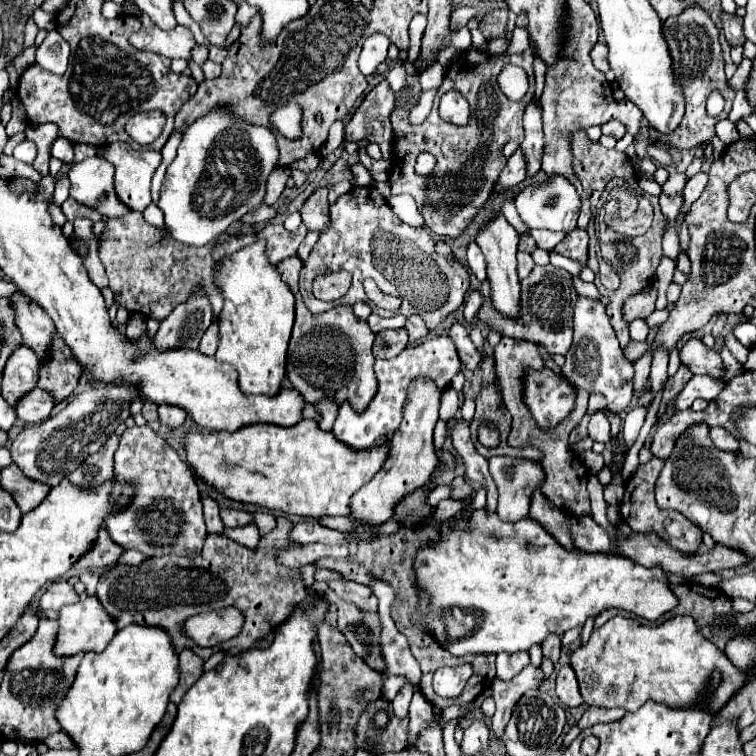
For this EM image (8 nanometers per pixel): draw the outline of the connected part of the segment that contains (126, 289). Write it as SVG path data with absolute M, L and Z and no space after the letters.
M127 213L117 218L107 218L103 238L99 242L99 257L105 263L109 275L109 287L115 295L117 307L125 307L129 313L141 313L149 319L163 321L179 303L191 299L197 291L205 291L213 315L217 317L223 307L221 293L213 285L213 267L225 255L231 255L255 239L265 239L263 231L255 235L233 237L229 233L213 239L205 247L191 247L179 243L169 231L145 223L141 213Z

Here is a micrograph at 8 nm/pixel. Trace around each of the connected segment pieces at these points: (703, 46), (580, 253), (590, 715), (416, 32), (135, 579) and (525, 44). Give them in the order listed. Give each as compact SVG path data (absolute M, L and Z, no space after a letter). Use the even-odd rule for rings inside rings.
M689 7L689 11L683 11L677 17L669 17L663 23L663 31L665 31L665 39L669 43L669 49L671 49L671 55L675 61L677 75L683 73L683 77L679 77L679 85L687 97L687 113L681 121L681 127L677 127L677 131L673 135L661 137L653 129L651 129L651 135L659 147L675 153L675 151L693 149L693 147L699 147L699 145L711 141L715 137L717 121L725 119L727 113L731 111L731 103L733 103L735 93L727 87L727 79L725 79L725 71L723 71L725 63L723 63L721 45L719 45L719 31L717 31L715 23L711 21L711 17L703 9ZM711 91L719 91L725 99L725 109L717 117L707 115L707 97L711 95Z
M573 229L571 233L567 233L567 237L561 243L553 247L553 253L565 255L573 261L579 261L581 265L587 265L587 243L589 243L587 231Z
M589 707L581 721L579 721L579 727L581 729L587 729L591 725L597 725L597 723L609 723L609 721L617 721L625 715L625 711L621 707L615 707L615 709L599 709L599 707Z
M417 14L409 24L410 46L407 51L408 60L413 63L420 53L421 40L426 28L426 15Z
M277 517L277 527L261 539L255 551L245 549L225 535L207 535L201 555L195 559L179 557L175 573L167 573L167 557L151 557L141 565L117 565L101 575L95 595L115 621L117 629L127 625L161 627L175 643L173 651L177 655L191 649L201 659L209 659L211 649L201 649L191 639L181 635L183 619L209 609L237 607L245 617L245 641L239 645L249 647L283 623L293 607L307 595L307 589L299 581L299 569L291 571L275 561L275 551L291 545L285 539L285 535L289 535L289 527L293 527L291 521Z
M516 27L513 30L513 37L511 40L511 44L507 48L505 53L501 55L496 55L496 57L506 57L509 55L514 55L517 53L522 53L530 47L529 43L529 34L527 33L527 29L525 27Z

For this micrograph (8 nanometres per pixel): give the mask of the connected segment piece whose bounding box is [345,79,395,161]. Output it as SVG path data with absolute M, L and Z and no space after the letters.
M383 79L377 87L373 87L359 109L353 113L351 121L345 127L345 141L361 141L367 139L377 143L382 159L390 161L393 157L393 133L389 123L389 113L393 111L393 93L389 91L387 81Z

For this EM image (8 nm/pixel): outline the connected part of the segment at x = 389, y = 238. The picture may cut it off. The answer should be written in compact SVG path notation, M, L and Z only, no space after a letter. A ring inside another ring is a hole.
M353 187L349 193L341 195L337 199L337 203L333 203L329 207L329 227L321 233L319 241L315 243L309 259L305 261L305 265L301 269L299 289L301 289L301 295L303 295L307 309L313 311L313 313L323 313L323 311L333 309L335 305L353 305L357 301L369 303L369 299L363 291L363 279L367 279L367 277L375 279L375 283L379 285L379 289L385 295L401 297L403 305L399 307L399 313L405 315L405 317L419 315L425 321L429 331L435 329L449 313L453 313L465 301L465 295L467 295L467 289L469 289L467 267L463 263L459 263L453 255L447 255L447 257L439 255L435 251L435 239L425 229L417 229L417 227L403 223L389 209L387 201L379 195L379 191L375 187ZM339 269L347 269L353 275L353 283L351 283L351 289L347 291L347 295L343 295L341 299L331 301L331 303L323 303L323 301L315 299L313 293L311 293L311 283L313 283L315 275L325 273L325 271L339 271Z

